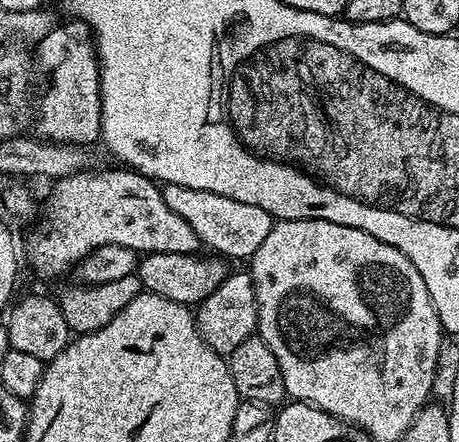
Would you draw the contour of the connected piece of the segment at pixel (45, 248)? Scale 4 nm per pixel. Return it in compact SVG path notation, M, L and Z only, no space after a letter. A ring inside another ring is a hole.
M132 169L80 171L56 180L45 199L45 212L23 243L23 255L41 275L61 275L99 245L123 245L138 253L183 253L202 250L200 237L165 204L162 188Z

